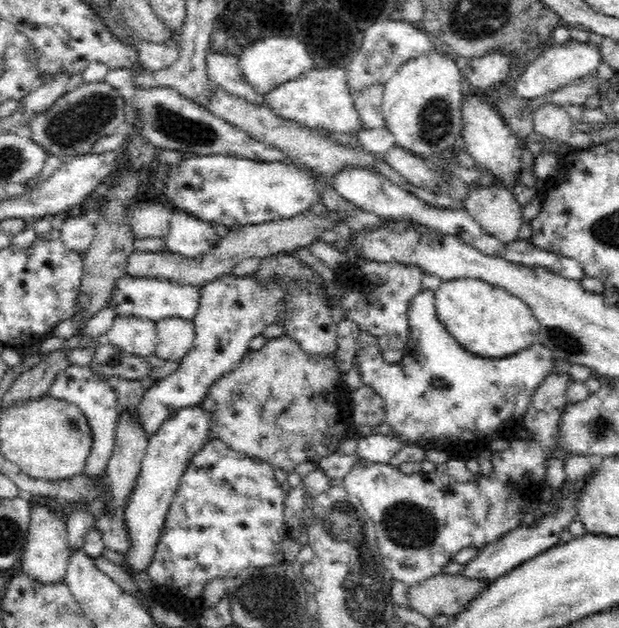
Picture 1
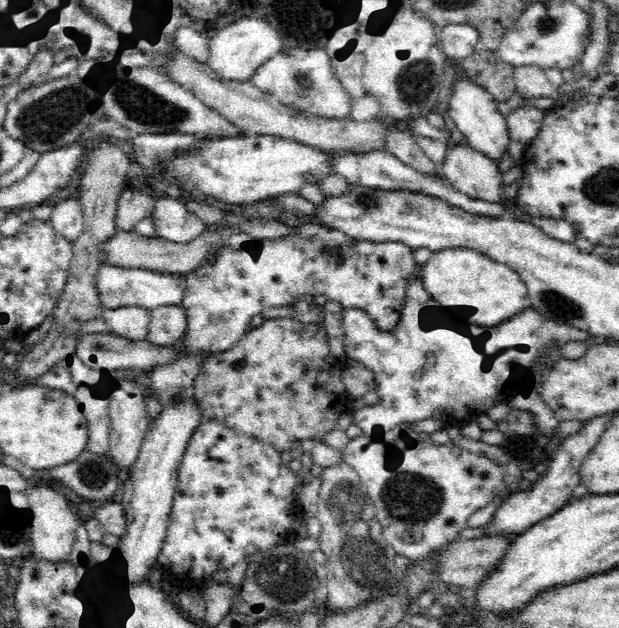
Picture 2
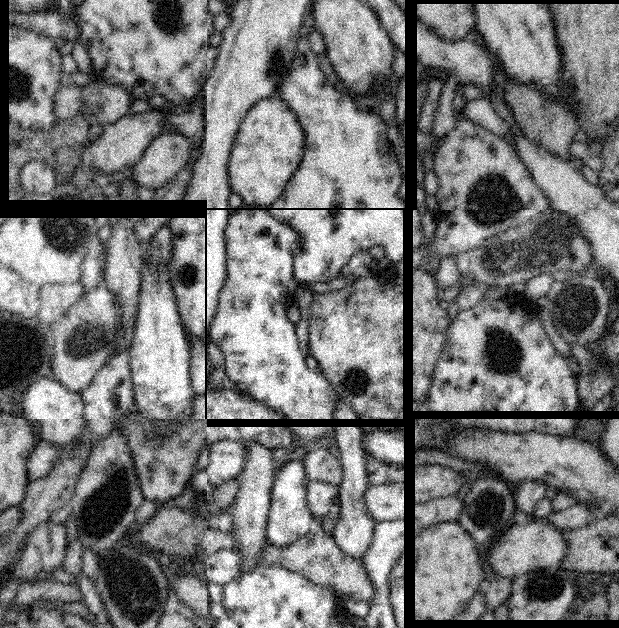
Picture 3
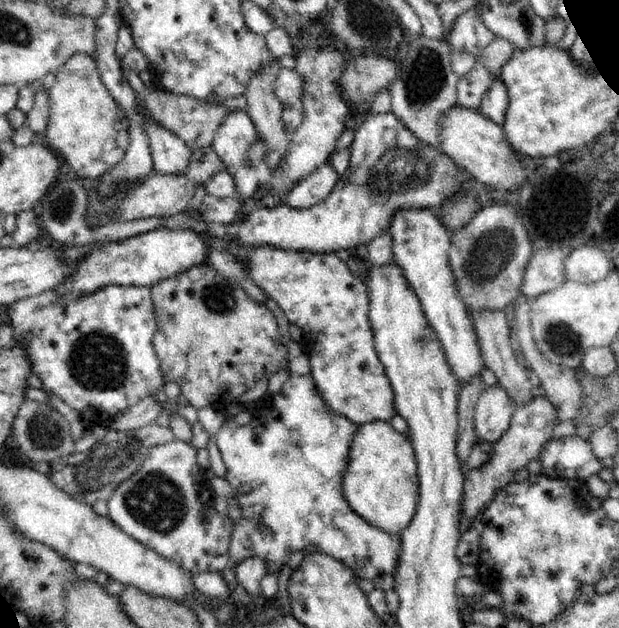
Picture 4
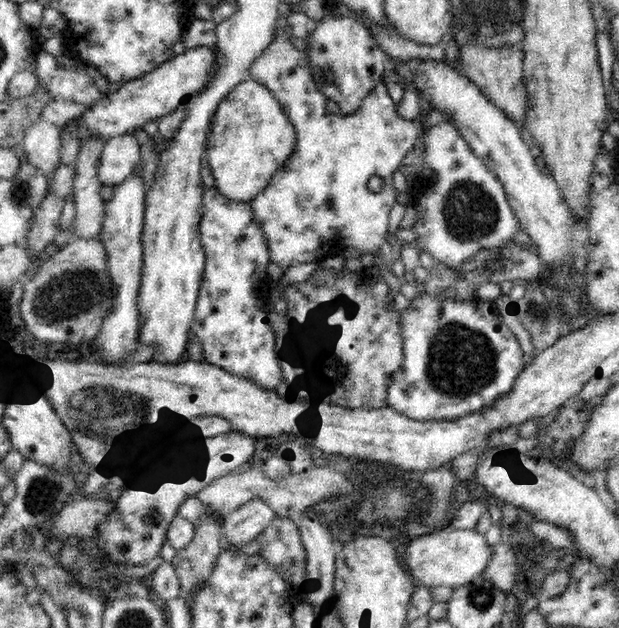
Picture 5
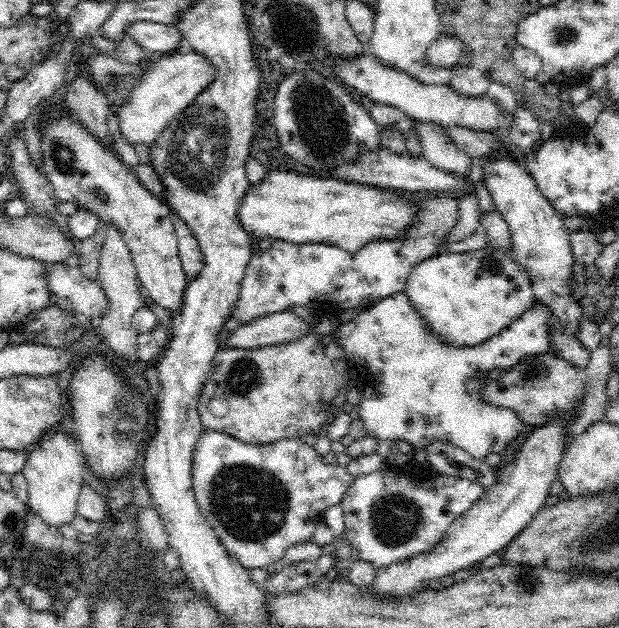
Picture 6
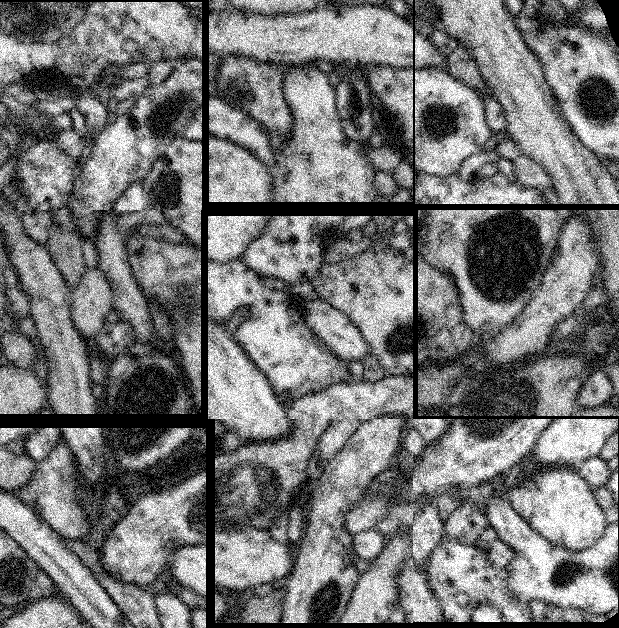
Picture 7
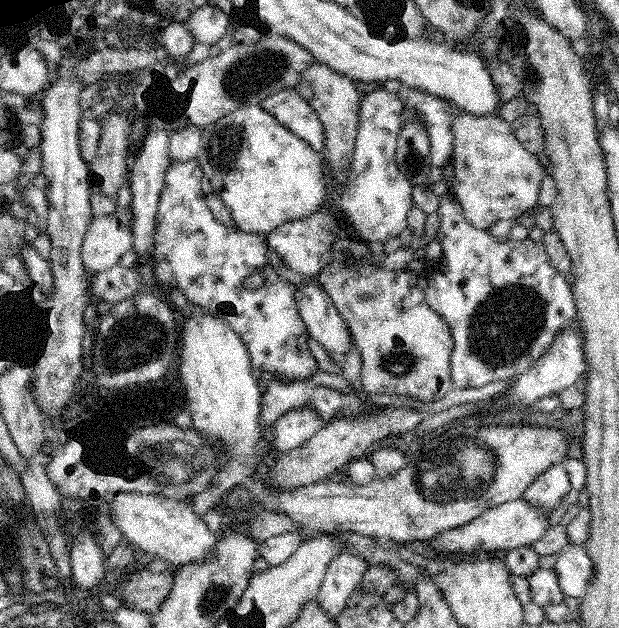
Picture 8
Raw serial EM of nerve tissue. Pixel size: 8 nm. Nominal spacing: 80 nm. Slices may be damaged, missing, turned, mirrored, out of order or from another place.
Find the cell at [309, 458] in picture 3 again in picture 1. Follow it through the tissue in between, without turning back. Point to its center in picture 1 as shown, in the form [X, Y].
[174, 337]

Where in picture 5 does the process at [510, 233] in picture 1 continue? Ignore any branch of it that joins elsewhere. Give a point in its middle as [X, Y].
[120, 158]

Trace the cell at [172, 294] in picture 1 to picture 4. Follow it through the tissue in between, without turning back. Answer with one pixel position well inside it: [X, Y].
[235, 139]

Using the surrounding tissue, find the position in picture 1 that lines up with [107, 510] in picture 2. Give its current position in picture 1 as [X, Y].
[103, 522]

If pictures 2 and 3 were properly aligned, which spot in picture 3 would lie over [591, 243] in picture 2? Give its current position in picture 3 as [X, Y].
[211, 36]

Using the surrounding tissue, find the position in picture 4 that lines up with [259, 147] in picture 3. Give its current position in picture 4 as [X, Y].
[392, 479]

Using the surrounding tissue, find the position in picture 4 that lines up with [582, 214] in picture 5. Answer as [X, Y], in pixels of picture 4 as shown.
[45, 544]

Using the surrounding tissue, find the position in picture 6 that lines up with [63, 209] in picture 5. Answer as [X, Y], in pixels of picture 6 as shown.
[403, 107]

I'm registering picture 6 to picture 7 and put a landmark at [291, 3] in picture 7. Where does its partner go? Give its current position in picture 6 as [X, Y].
[572, 467]

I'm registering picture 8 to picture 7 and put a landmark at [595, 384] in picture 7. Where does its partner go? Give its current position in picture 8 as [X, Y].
[550, 476]

